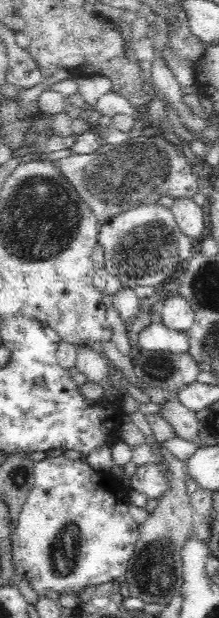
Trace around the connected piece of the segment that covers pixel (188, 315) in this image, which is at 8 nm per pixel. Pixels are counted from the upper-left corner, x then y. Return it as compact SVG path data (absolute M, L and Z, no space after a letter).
M179 293L166 298L157 310L162 318L161 323L169 329L187 332L194 325L194 311Z

